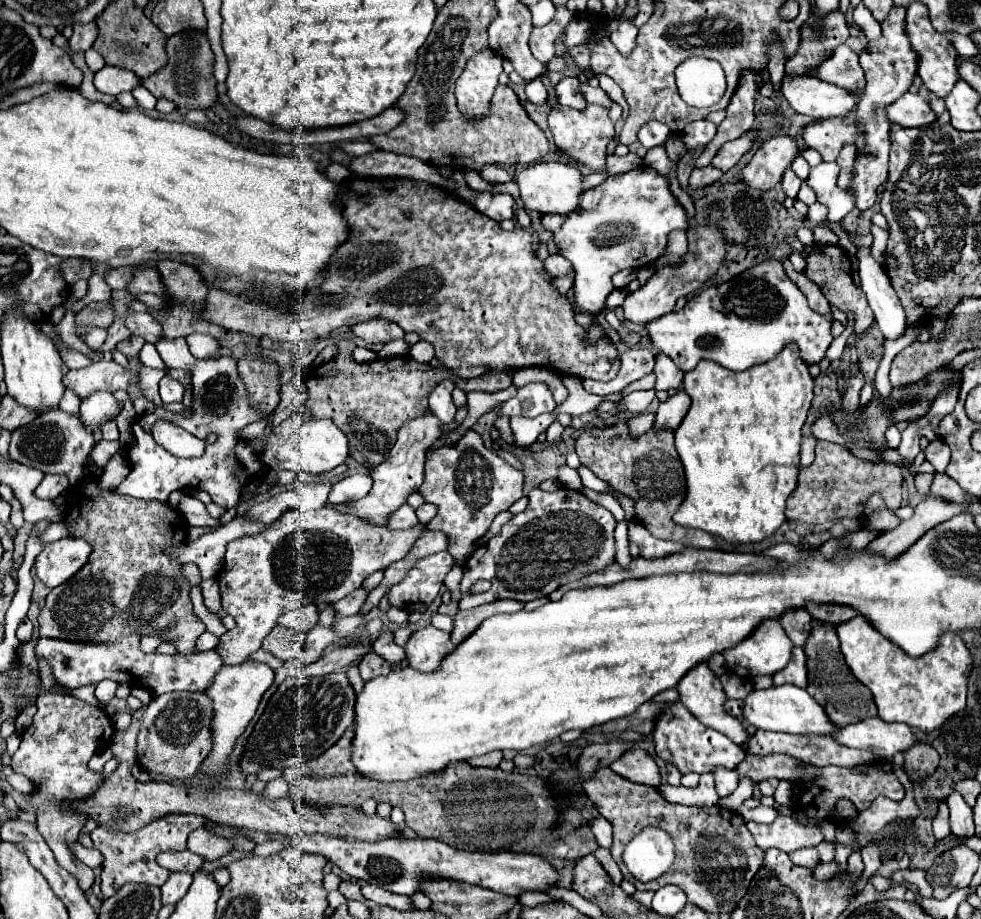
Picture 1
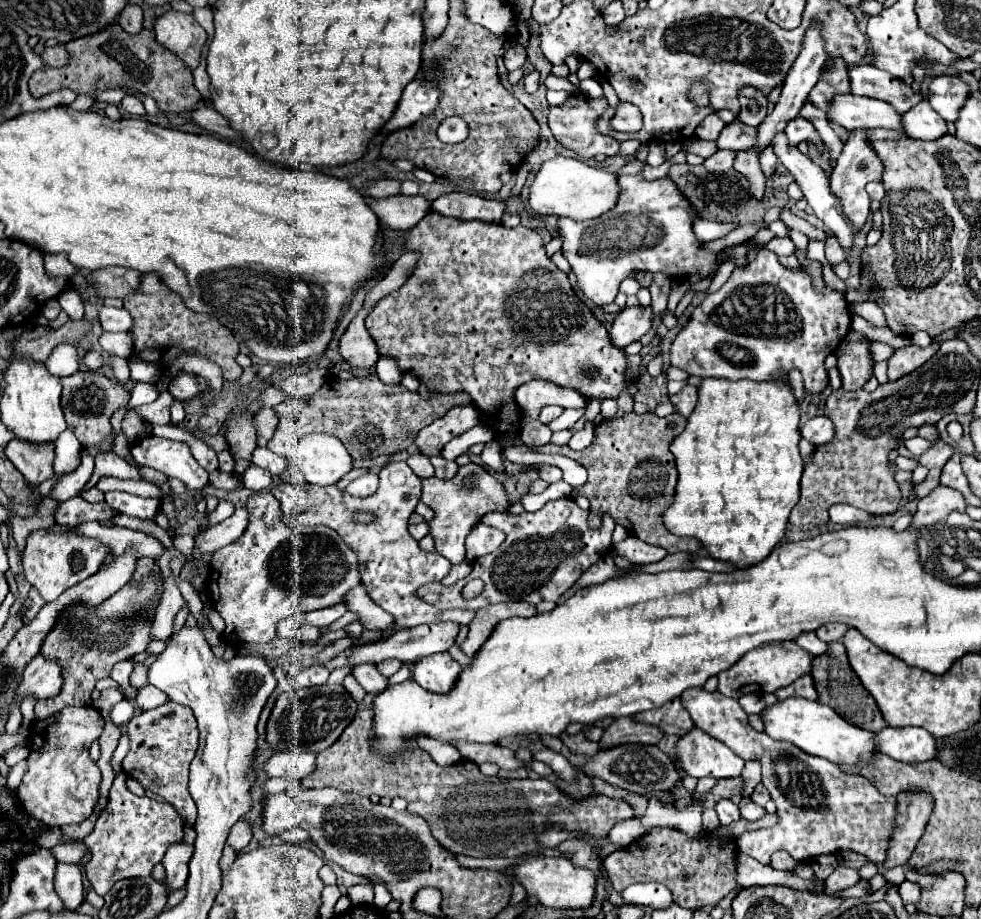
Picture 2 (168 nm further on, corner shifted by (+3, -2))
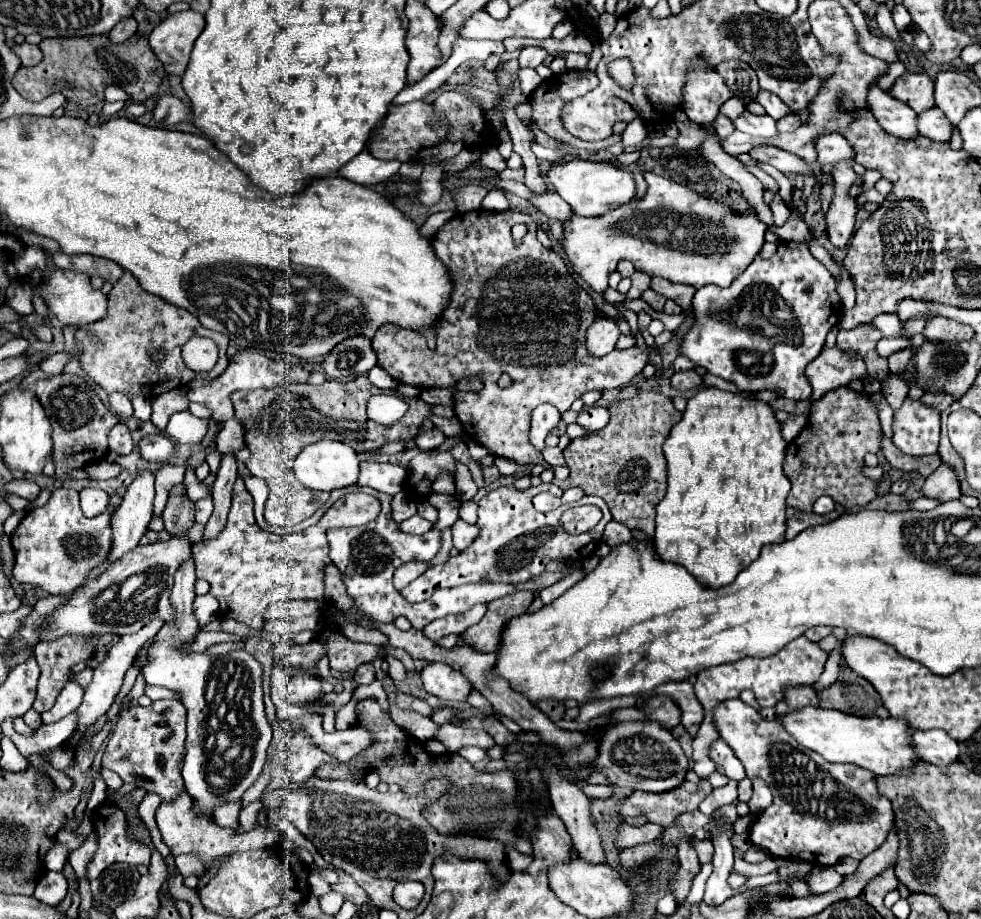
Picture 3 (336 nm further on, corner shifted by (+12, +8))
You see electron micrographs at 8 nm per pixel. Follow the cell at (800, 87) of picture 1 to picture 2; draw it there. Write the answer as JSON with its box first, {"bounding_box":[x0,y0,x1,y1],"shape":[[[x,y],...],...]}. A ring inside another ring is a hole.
{"bounding_box":[827,94,905,132],"shape":[[[839,94],[831,102],[827,116],[831,122],[841,124],[847,130],[887,128],[887,130],[905,132],[901,114],[891,104],[885,104],[883,100],[877,100],[877,98],[855,96],[855,94],[841,96]]]}

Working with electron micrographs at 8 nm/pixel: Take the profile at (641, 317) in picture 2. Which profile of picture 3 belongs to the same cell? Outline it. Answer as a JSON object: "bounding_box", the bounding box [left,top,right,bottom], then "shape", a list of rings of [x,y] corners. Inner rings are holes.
{"bounding_box":[586,316,620,356],"shape":[[[598,316],[598,318],[592,322],[592,326],[588,328],[586,344],[588,344],[588,350],[590,350],[594,356],[604,356],[604,354],[608,354],[608,352],[614,350],[618,338],[620,338],[618,320],[616,320],[616,318]]]}

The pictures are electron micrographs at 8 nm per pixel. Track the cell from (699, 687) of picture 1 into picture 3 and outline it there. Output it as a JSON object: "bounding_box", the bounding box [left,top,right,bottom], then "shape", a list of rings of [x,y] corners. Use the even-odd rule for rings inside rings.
{"bounding_box":[714,698,894,866],"shape":[[[732,698],[716,706],[714,726],[720,738],[740,758],[746,776],[762,778],[774,794],[774,802],[756,818],[754,826],[750,828],[750,842],[754,846],[766,848],[776,858],[834,866],[840,858],[846,856],[854,860],[862,860],[886,840],[886,834],[894,822],[894,812],[890,800],[878,794],[874,774],[870,770],[862,770],[862,766],[852,766],[852,764],[832,764],[808,748],[800,750],[800,744],[778,722],[762,720],[756,708],[744,704],[740,698]]]}

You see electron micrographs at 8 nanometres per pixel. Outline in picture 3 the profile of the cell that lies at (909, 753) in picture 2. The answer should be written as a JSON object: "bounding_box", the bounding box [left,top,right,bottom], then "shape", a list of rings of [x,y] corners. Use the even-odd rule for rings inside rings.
{"bounding_box":[912,730,958,766],"shape":[[[912,730],[912,750],[918,758],[938,766],[946,766],[958,758],[958,744],[944,730]]]}

